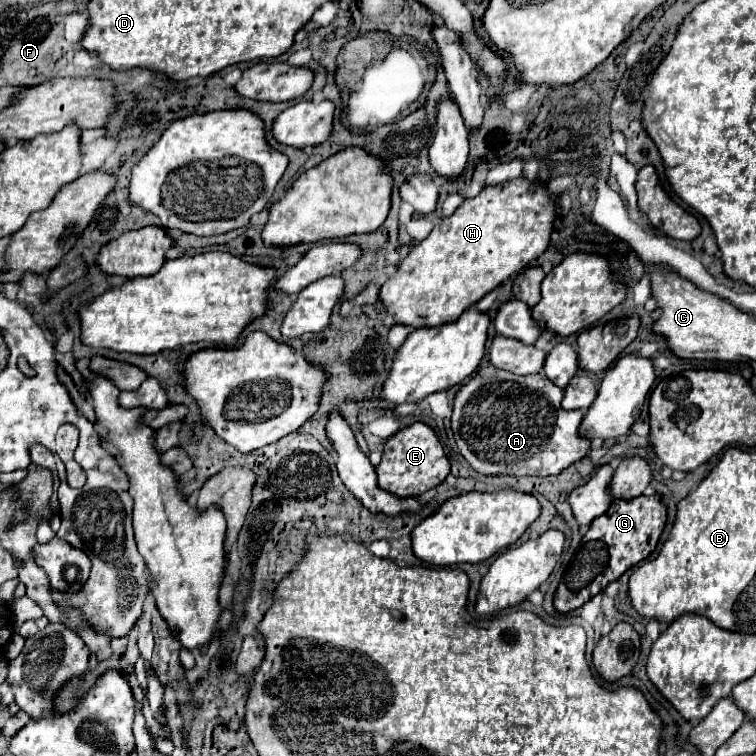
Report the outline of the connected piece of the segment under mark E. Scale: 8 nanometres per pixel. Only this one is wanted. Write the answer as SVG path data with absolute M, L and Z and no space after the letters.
M413 423L393 435L383 449L383 459L375 467L379 477L379 487L397 497L419 497L445 481L449 475L449 461L435 431L425 423Z

